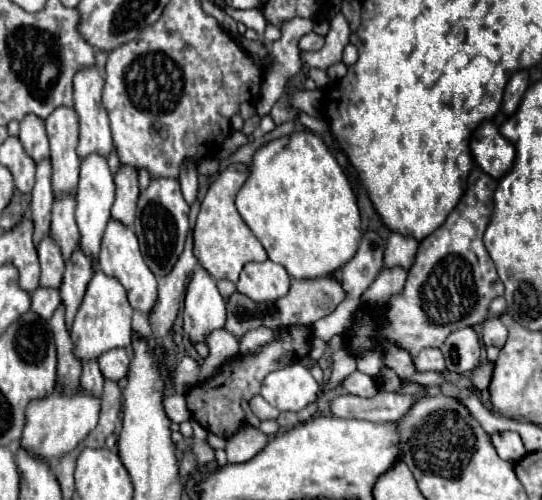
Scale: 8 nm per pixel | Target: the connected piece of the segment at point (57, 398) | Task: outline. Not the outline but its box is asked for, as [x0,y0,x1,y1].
[21,388,99,460]

